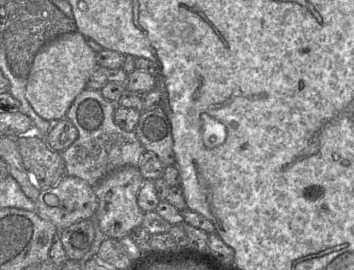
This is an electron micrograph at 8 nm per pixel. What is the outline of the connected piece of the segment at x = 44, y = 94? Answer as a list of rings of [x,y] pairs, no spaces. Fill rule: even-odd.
[[[78,31],[65,33],[46,43],[36,54],[27,78],[26,99],[43,119],[57,122],[65,118],[74,99],[86,88],[91,73],[97,67],[99,65],[96,62],[96,52],[88,46],[85,37]]]

